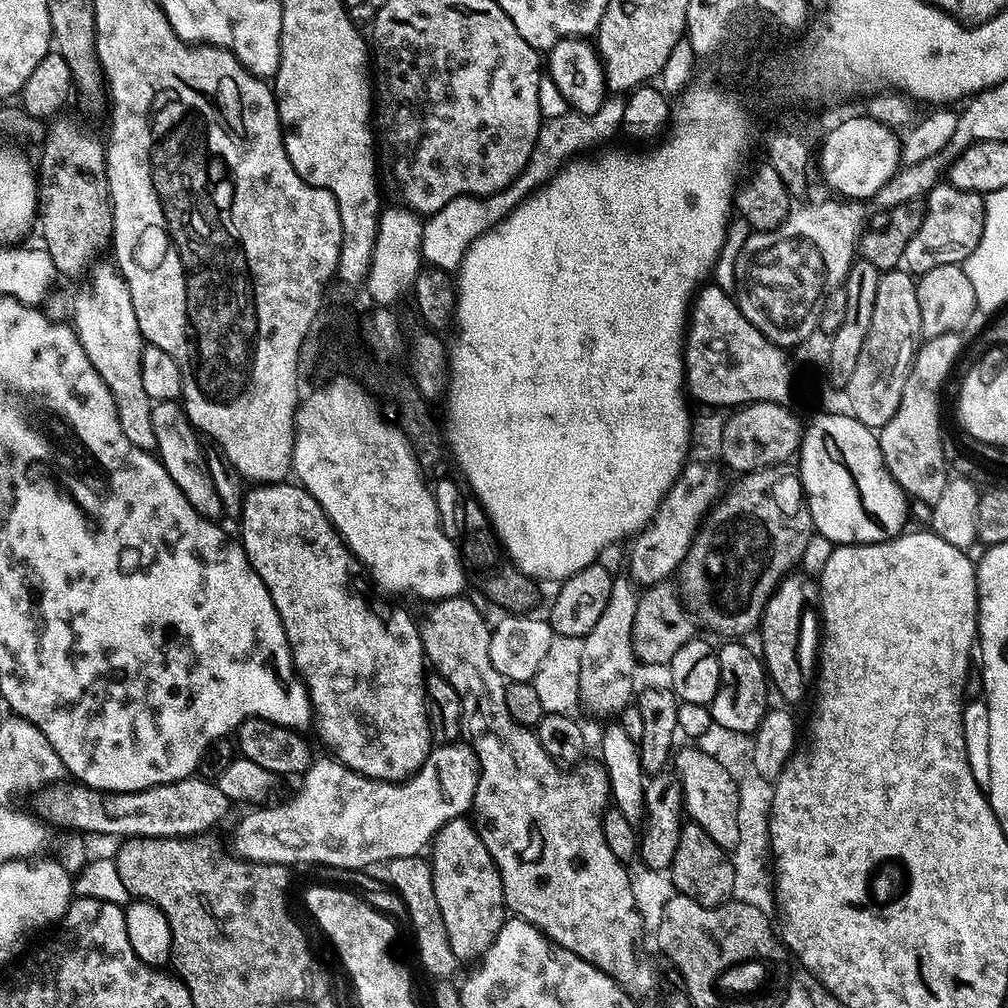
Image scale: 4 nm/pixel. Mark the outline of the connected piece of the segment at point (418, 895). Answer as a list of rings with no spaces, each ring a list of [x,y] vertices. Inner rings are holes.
[[[423,855],[406,858],[390,858],[382,862],[370,862],[366,876],[377,885],[387,886],[400,896],[408,911],[407,923],[412,923],[412,936],[416,939],[416,956],[432,978],[448,978],[458,967],[454,950],[450,950],[450,938],[446,934],[446,922],[442,922],[442,910],[438,910],[438,898],[434,898],[432,865]]]

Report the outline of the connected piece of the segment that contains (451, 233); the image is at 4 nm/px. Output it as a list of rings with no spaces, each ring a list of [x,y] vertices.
[[[612,94],[605,99],[605,102],[603,106],[601,106],[597,112],[594,113],[593,116],[581,116],[579,114],[569,114],[567,116],[563,116],[562,118],[554,118],[553,120],[544,120],[543,123],[540,125],[540,133],[538,134],[538,138],[536,139],[536,145],[534,146],[534,150],[530,154],[530,158],[528,159],[528,165],[525,166],[523,172],[521,172],[520,177],[517,178],[516,181],[512,183],[509,188],[503,188],[501,192],[495,192],[492,196],[485,196],[483,198],[478,196],[459,196],[458,198],[454,198],[450,202],[446,202],[446,206],[442,206],[442,210],[438,210],[437,212],[433,212],[431,216],[427,217],[427,219],[424,220],[424,233],[422,234],[422,257],[431,267],[443,269],[443,270],[455,270],[460,267],[460,263],[462,262],[462,258],[466,254],[466,250],[469,246],[471,246],[472,243],[475,242],[477,238],[479,238],[480,235],[483,234],[483,232],[487,232],[488,229],[494,227],[495,224],[500,223],[501,220],[504,219],[505,216],[509,216],[512,211],[516,209],[518,205],[520,205],[523,200],[531,196],[533,191],[537,188],[543,188],[545,184],[548,183],[549,180],[552,179],[553,176],[556,175],[557,172],[560,171],[561,168],[564,167],[565,164],[568,163],[569,160],[579,157],[581,154],[587,153],[589,150],[595,149],[597,146],[595,144],[600,144],[603,142],[603,140],[608,140],[611,138],[612,135],[619,133],[621,129],[623,129],[623,112],[624,112],[624,106],[625,106],[625,97],[620,94]]]

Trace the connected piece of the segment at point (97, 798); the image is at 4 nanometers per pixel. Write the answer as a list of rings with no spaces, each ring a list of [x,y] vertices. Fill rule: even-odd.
[[[199,775],[187,776],[184,780],[170,782],[162,786],[154,786],[137,792],[99,792],[96,788],[88,788],[79,782],[57,782],[41,788],[35,793],[35,815],[49,825],[58,824],[63,830],[73,833],[89,834],[97,832],[100,836],[116,836],[127,838],[141,836],[142,838],[191,838],[213,831],[212,827],[227,814],[230,802],[222,790],[218,790],[215,782],[201,780]]]

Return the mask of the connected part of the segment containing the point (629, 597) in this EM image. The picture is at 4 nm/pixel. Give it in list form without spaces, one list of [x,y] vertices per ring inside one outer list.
[[[617,575],[612,581],[609,601],[594,628],[583,636],[581,672],[578,674],[580,703],[583,711],[596,716],[615,717],[633,703],[632,687],[636,684],[638,661],[632,645],[632,627],[638,614],[640,592],[627,575]]]

